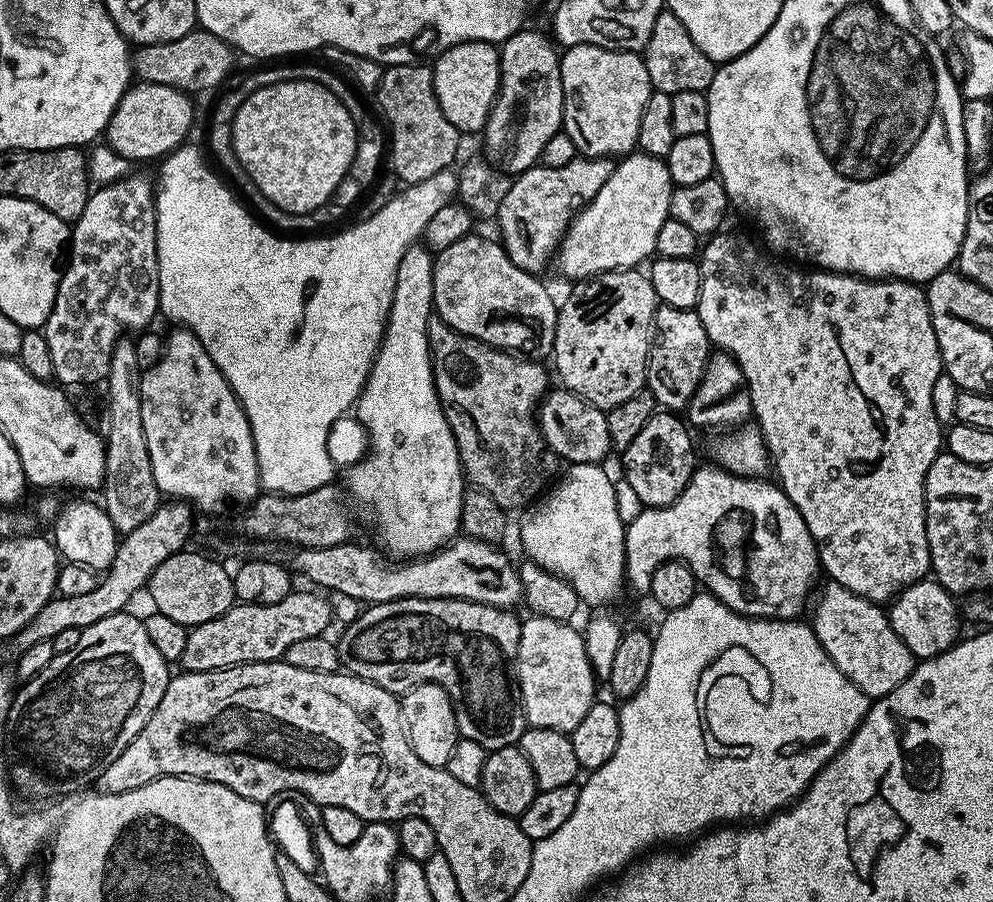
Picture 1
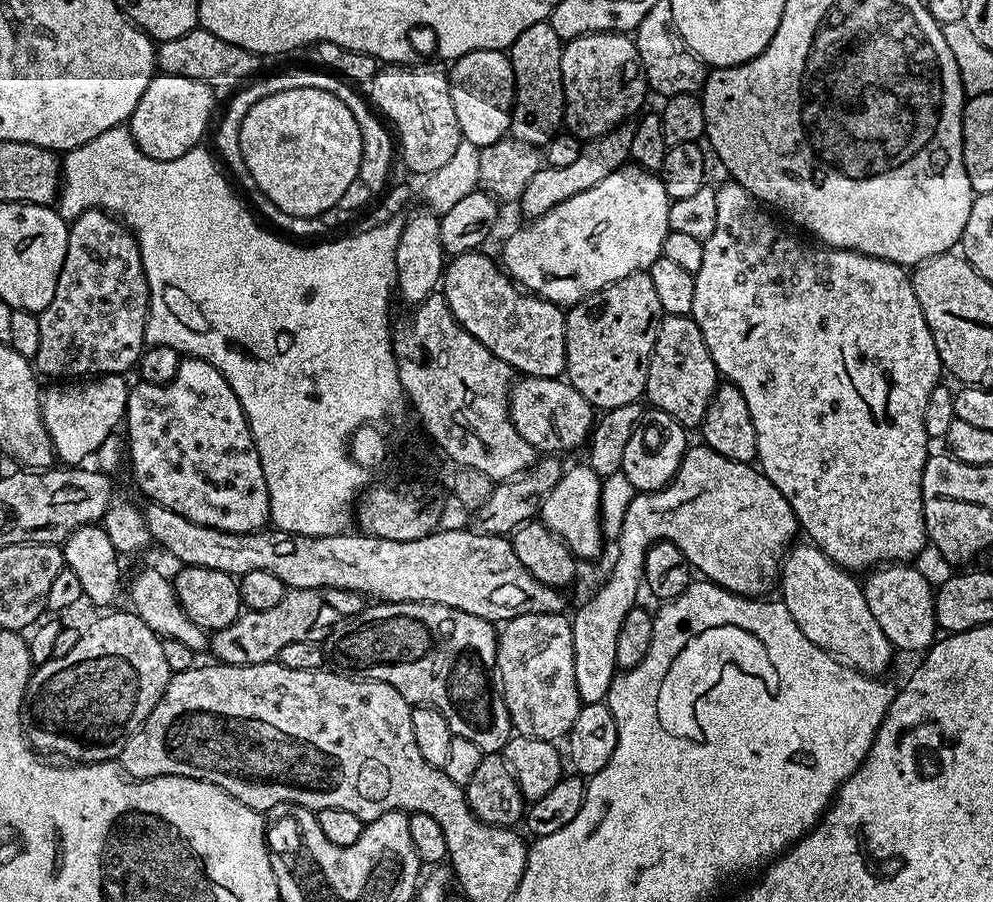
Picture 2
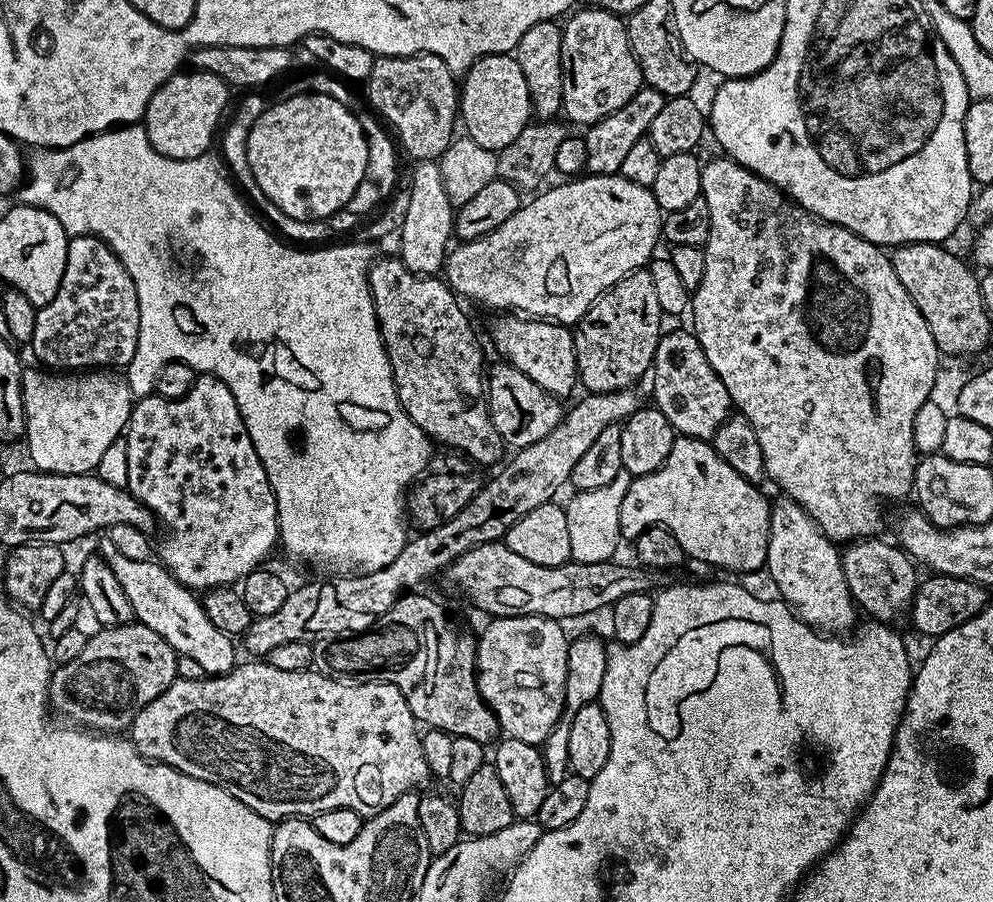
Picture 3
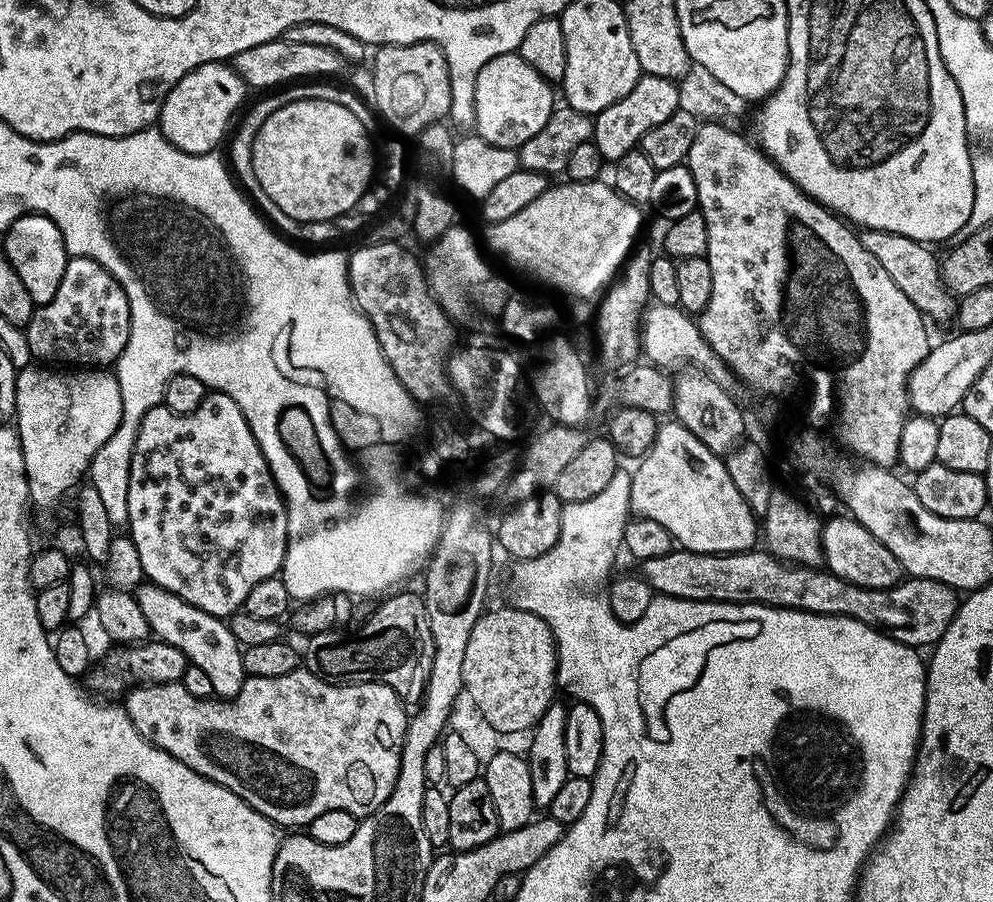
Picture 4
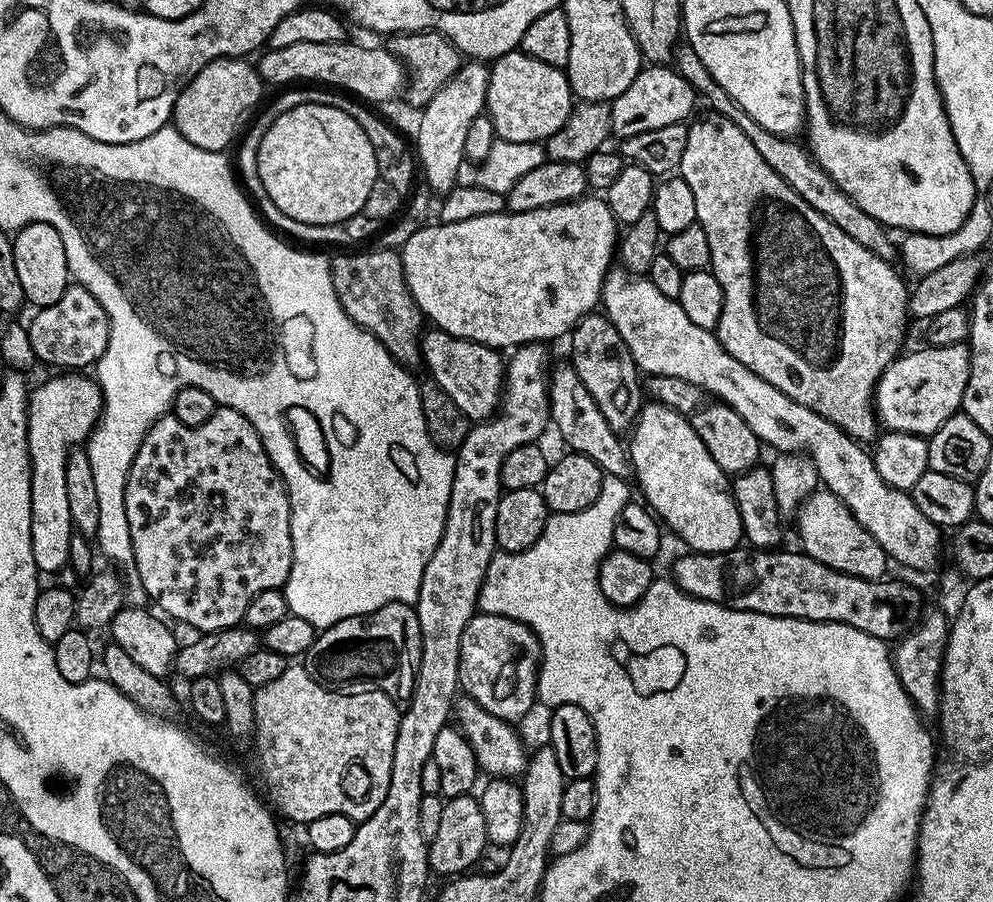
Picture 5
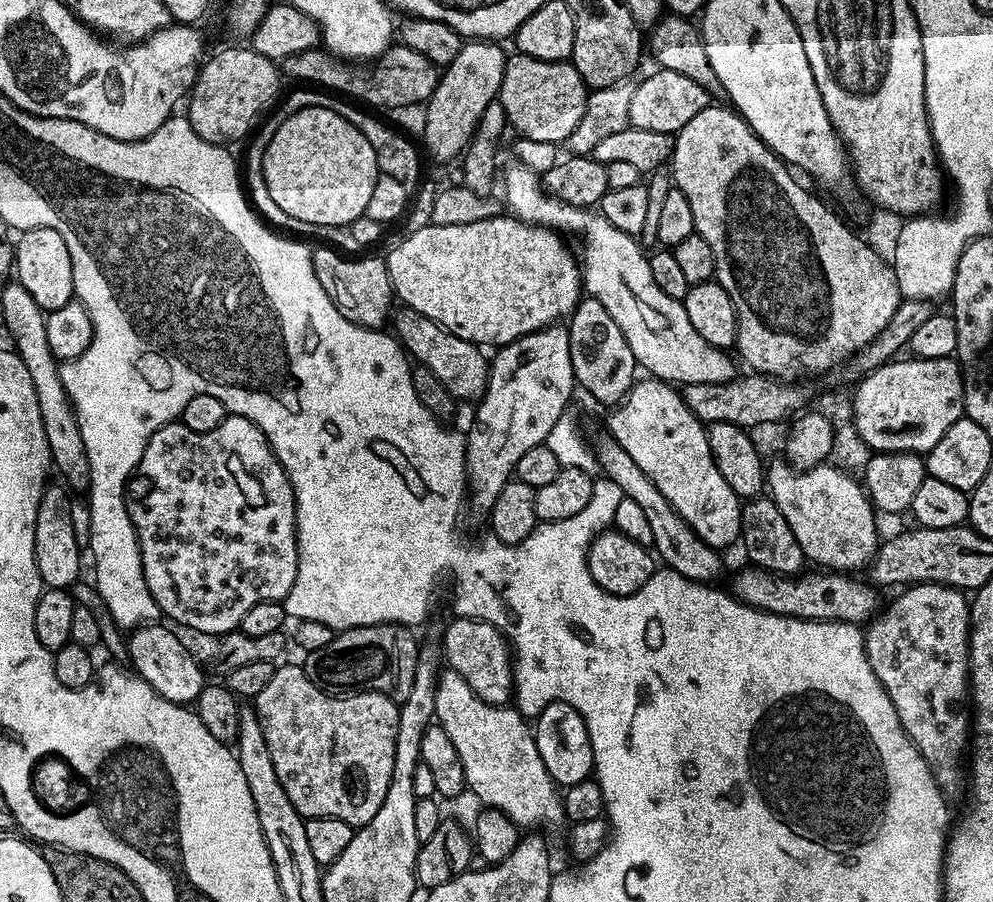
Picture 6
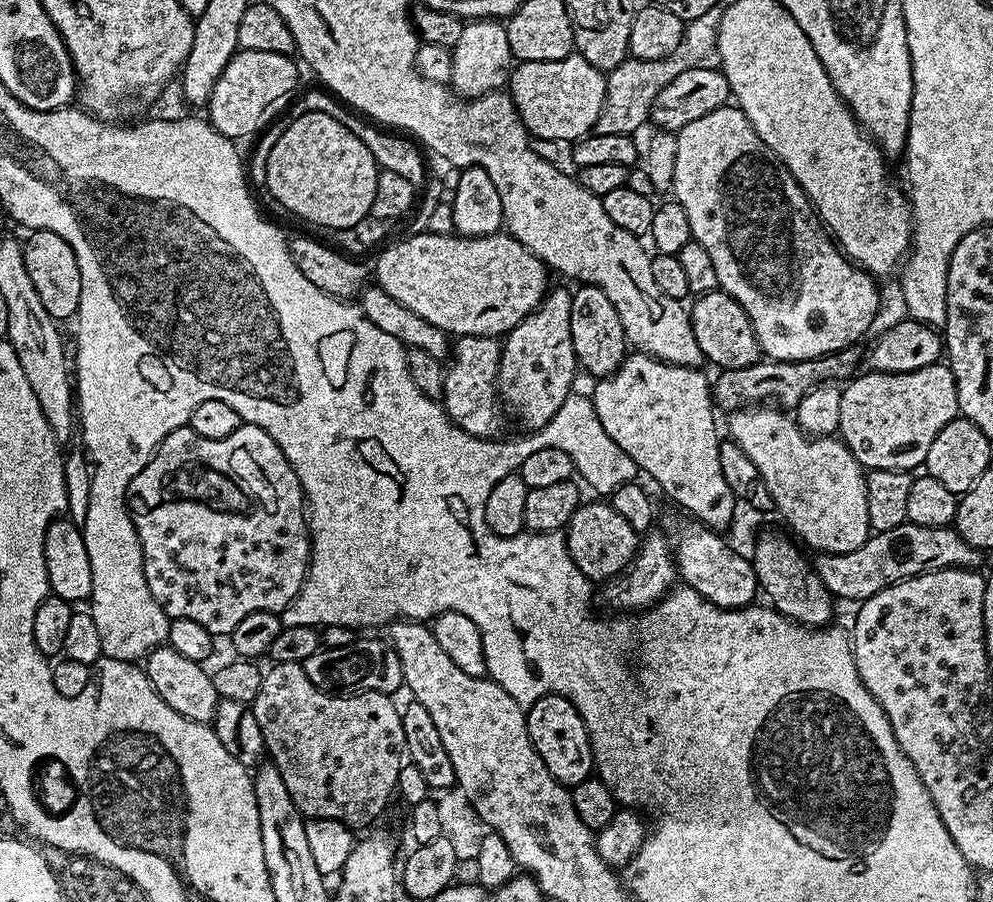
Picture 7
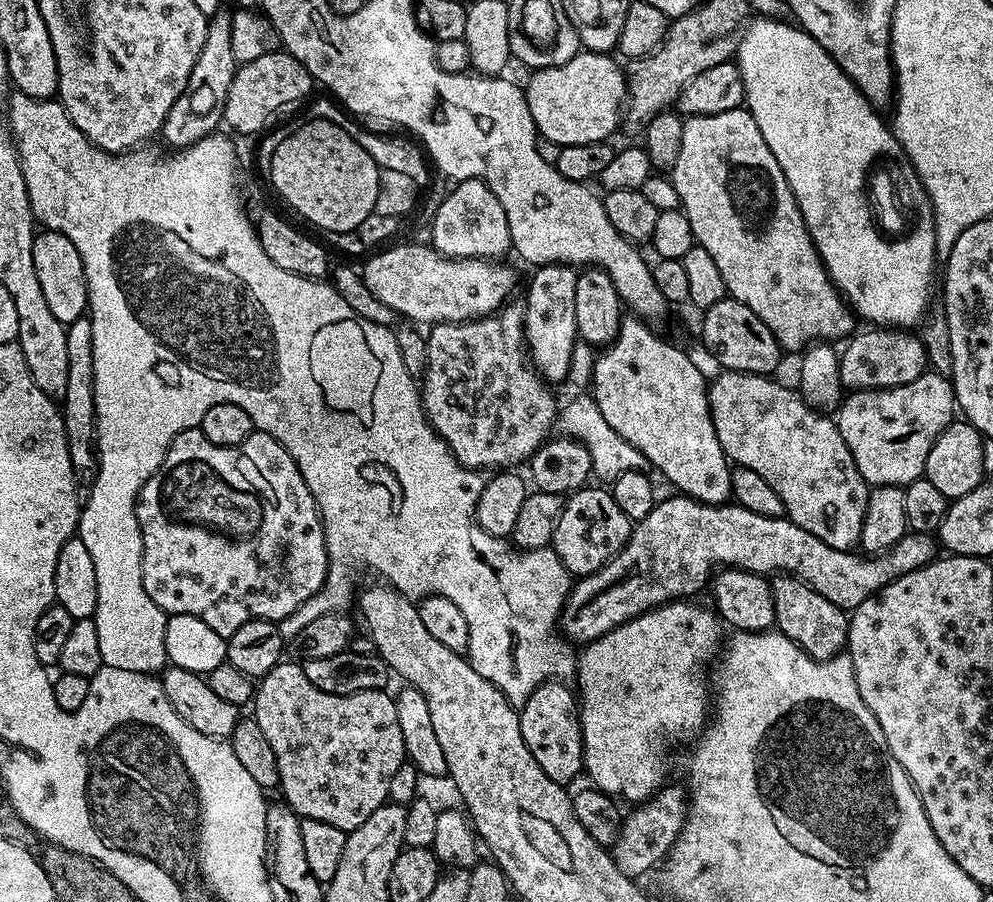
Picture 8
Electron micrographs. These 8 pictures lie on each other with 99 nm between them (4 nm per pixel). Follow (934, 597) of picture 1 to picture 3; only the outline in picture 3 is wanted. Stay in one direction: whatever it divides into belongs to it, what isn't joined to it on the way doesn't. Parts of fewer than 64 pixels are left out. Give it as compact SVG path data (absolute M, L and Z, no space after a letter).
M884 538L858 540L849 543L840 558L852 599L876 622L896 622L892 620L898 619L903 612L905 615L918 587L917 565L903 548L892 544L887 544Z

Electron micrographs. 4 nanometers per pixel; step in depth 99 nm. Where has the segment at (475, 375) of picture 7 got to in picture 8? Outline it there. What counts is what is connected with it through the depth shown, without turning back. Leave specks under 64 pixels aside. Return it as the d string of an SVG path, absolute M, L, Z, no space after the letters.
M509 302L490 316L434 324L427 332L420 405L456 461L477 470L508 470L531 461L553 431L558 403L526 355L524 304Z

